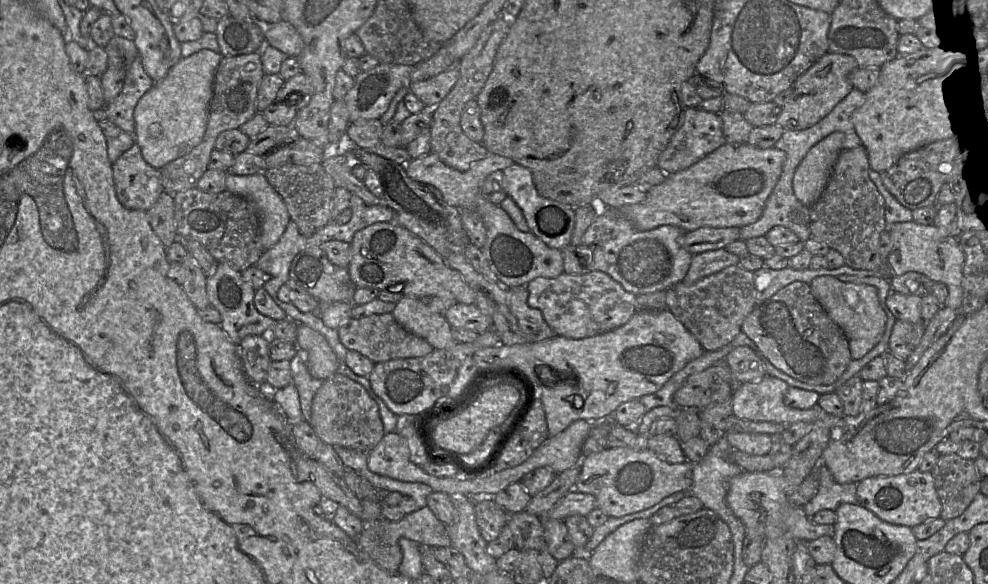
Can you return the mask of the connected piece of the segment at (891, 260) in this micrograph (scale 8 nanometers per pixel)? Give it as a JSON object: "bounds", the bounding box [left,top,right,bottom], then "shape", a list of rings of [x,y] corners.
{"bounds":[887,221,965,310],"shape":[[[914,221],[895,223],[890,225],[888,230],[892,239],[892,249],[887,258],[889,273],[892,276],[901,276],[908,272],[919,272],[934,283],[944,283],[948,288],[944,306],[959,310],[962,304],[962,270],[965,255],[958,238],[950,236],[935,225],[922,225]]]}

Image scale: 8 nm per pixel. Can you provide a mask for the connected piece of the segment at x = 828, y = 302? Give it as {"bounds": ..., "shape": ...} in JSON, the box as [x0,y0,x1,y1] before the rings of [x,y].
{"bounds":[809,276,887,360],"shape":[[[834,276],[815,277],[809,286],[812,295],[827,315],[845,333],[853,360],[865,356],[881,340],[885,331],[887,316],[879,303],[876,287],[842,282]]]}

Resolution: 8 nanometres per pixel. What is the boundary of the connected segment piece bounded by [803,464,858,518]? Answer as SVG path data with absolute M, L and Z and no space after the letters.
M819 464L816 469L819 480L817 494L804 505L804 513L811 518L815 513L823 509L835 511L843 503L857 504L857 483L836 482L829 469Z

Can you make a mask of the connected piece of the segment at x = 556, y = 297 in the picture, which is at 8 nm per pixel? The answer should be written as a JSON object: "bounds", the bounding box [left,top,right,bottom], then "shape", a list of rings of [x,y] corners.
{"bounds":[526,270,637,339],"shape":[[[592,270],[585,274],[562,273],[557,277],[538,277],[526,284],[528,304],[542,311],[543,316],[555,335],[582,339],[602,334],[627,323],[636,312],[637,295],[627,292],[608,274]]]}

